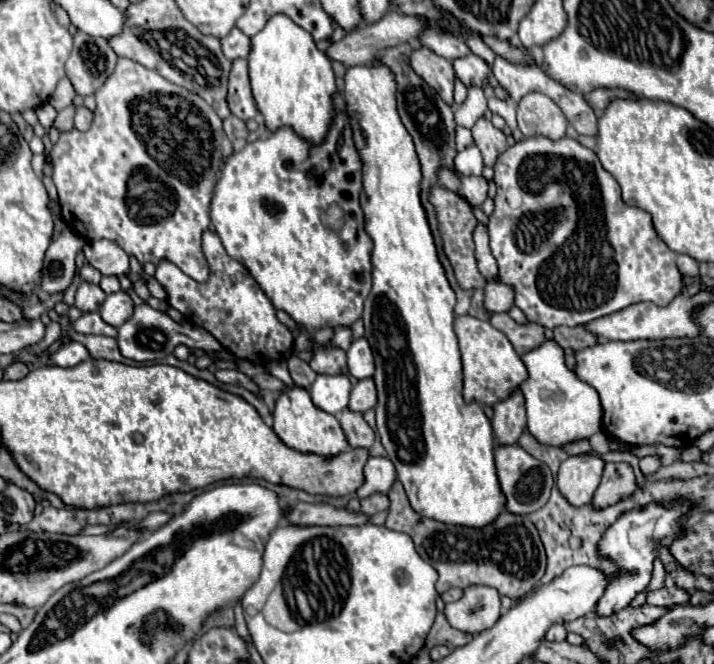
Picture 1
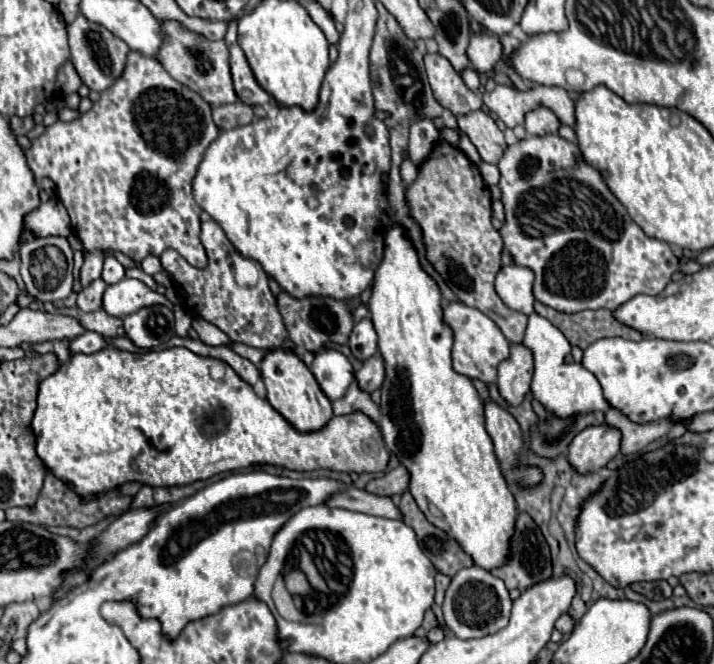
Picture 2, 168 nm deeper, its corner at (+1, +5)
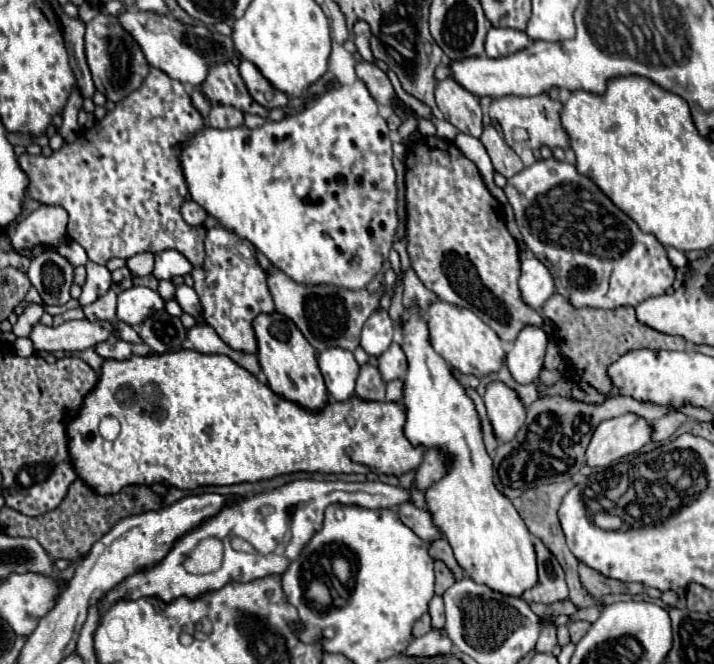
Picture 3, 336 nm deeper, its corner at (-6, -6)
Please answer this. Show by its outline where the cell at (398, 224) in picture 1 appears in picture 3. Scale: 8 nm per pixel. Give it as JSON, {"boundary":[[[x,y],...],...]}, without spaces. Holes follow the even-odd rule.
{"boundary":[[[417,303],[407,309],[407,317],[401,321],[401,349],[407,357],[407,373],[403,379],[403,407],[407,417],[403,427],[405,437],[415,447],[421,445],[425,449],[439,449],[447,457],[447,473],[437,483],[433,483],[433,487],[425,489],[427,511],[431,513],[435,527],[449,541],[455,559],[463,567],[467,577],[503,595],[519,597],[525,589],[537,583],[533,535],[529,535],[529,529],[525,527],[521,515],[517,515],[513,503],[501,491],[497,491],[493,483],[493,459],[485,451],[481,419],[477,415],[475,403],[473,399],[469,399],[465,385],[455,377],[451,365],[433,351],[429,343],[429,327]]]}

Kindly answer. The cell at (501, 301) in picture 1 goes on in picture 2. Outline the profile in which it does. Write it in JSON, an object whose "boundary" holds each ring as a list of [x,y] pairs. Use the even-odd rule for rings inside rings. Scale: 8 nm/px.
{"boundary":[[[508,264],[498,272],[496,292],[508,308],[530,314],[534,310],[534,272],[526,266]]]}

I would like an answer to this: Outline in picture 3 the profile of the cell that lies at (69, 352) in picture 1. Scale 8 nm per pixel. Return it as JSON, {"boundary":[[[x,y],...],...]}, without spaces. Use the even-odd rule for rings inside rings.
{"boundary":[[[115,339],[115,341],[105,341],[105,343],[99,343],[95,347],[97,355],[101,355],[103,359],[129,359],[131,357],[131,343],[125,343],[121,339]]]}

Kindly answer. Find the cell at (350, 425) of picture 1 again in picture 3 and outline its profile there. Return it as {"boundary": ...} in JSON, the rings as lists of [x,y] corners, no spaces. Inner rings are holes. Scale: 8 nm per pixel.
{"boundary":[[[363,365],[361,373],[357,377],[355,397],[363,401],[383,401],[385,399],[385,383],[379,377],[379,371],[375,365]]]}

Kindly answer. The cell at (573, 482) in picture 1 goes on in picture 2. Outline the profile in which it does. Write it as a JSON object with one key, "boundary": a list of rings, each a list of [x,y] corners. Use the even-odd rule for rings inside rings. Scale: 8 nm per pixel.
{"boundary":[[[600,424],[582,430],[570,444],[568,460],[578,472],[590,472],[606,466],[620,452],[622,432],[614,426]]]}

